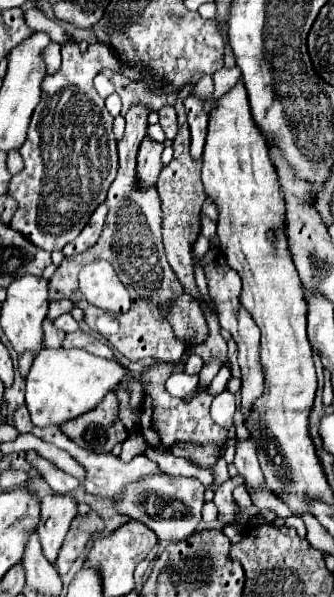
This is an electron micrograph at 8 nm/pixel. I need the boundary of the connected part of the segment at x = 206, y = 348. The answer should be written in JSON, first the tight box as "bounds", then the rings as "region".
{"bounds":[191,299,227,364],"region":[[[203,299],[197,300],[199,301],[199,304],[201,304],[201,308],[208,323],[209,340],[207,340],[205,344],[193,348],[191,354],[199,354],[205,362],[207,362],[209,358],[213,358],[213,356],[217,356],[217,358],[221,358],[223,364],[225,364],[225,362],[227,362],[227,342],[223,340],[220,334],[219,320],[216,315],[212,314]]]}

